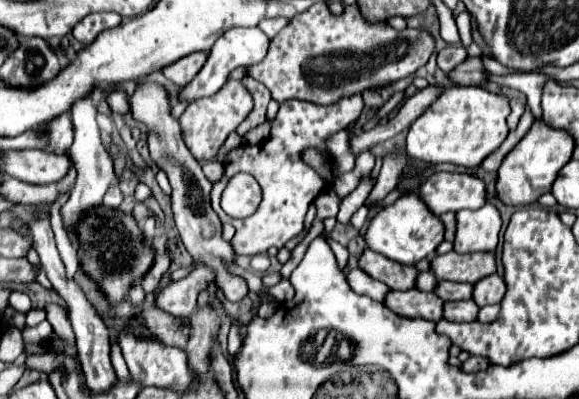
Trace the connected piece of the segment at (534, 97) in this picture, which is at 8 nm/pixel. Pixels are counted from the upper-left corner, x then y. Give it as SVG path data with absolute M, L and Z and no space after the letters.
M485 73L485 77L497 85L503 85L503 87L509 87L509 89L515 89L515 91L521 91L525 97L527 97L527 105L531 107L533 115L537 119L541 119L541 107L539 107L539 99L541 99L541 87L543 83L549 79L545 75L539 75L539 73L525 73L525 75L505 75L505 77L499 77L499 75L493 75L493 73Z

